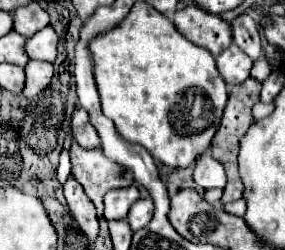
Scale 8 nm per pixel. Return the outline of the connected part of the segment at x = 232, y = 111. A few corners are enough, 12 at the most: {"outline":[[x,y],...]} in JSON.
{"outline":[[261,81],[235,85],[211,143],[225,167],[221,203],[237,201],[243,183],[237,171],[239,141],[253,123]]}

